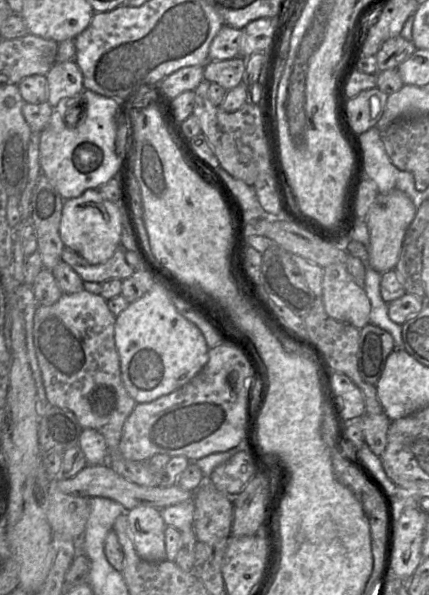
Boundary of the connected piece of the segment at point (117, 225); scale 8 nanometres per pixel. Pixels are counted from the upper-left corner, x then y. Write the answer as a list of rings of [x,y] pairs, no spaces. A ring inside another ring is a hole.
[[[87,189],[79,197],[65,199],[59,228],[65,247],[80,254],[90,264],[100,264],[113,256],[121,246],[122,210],[106,200],[98,189]]]

